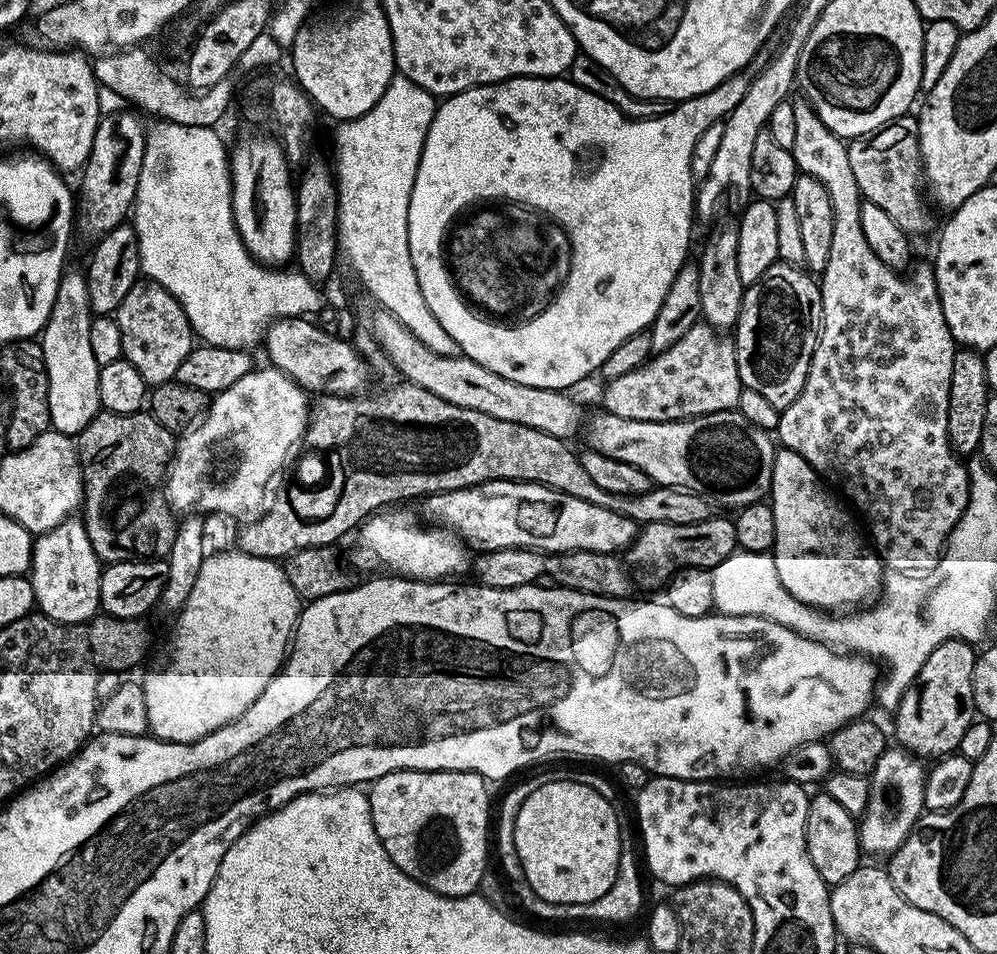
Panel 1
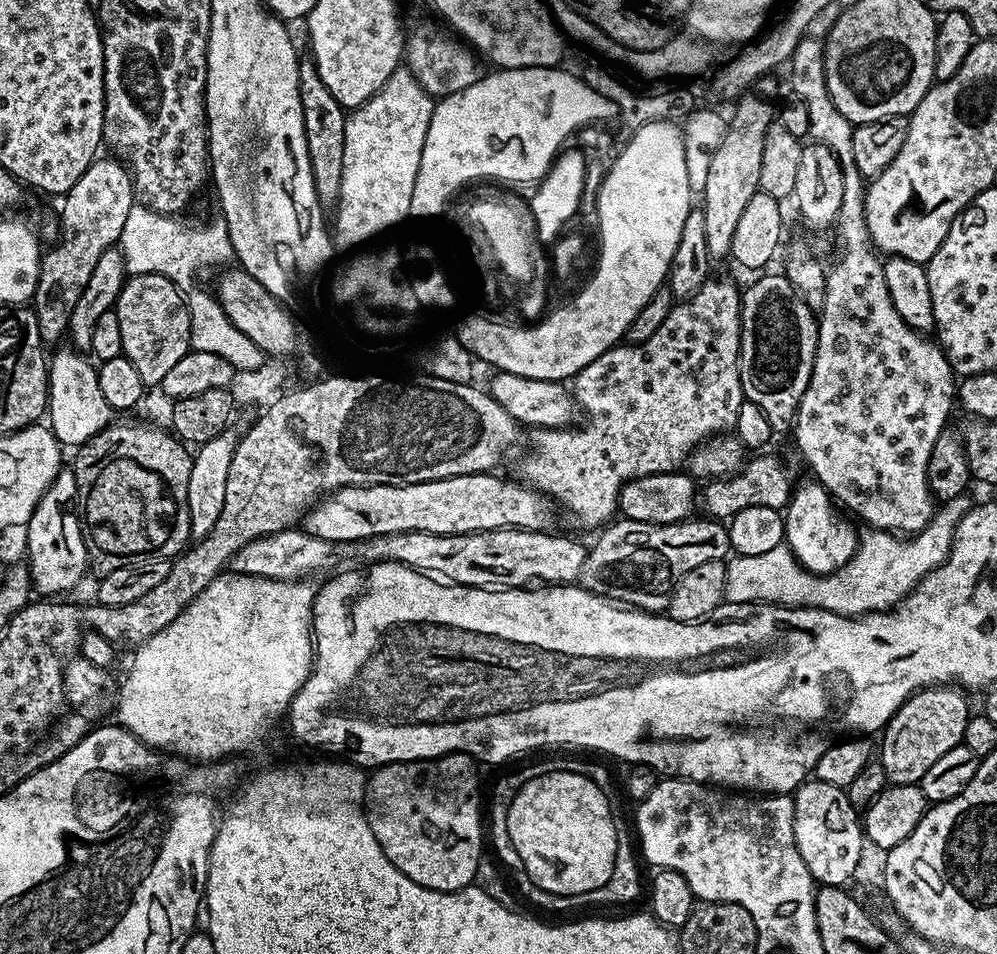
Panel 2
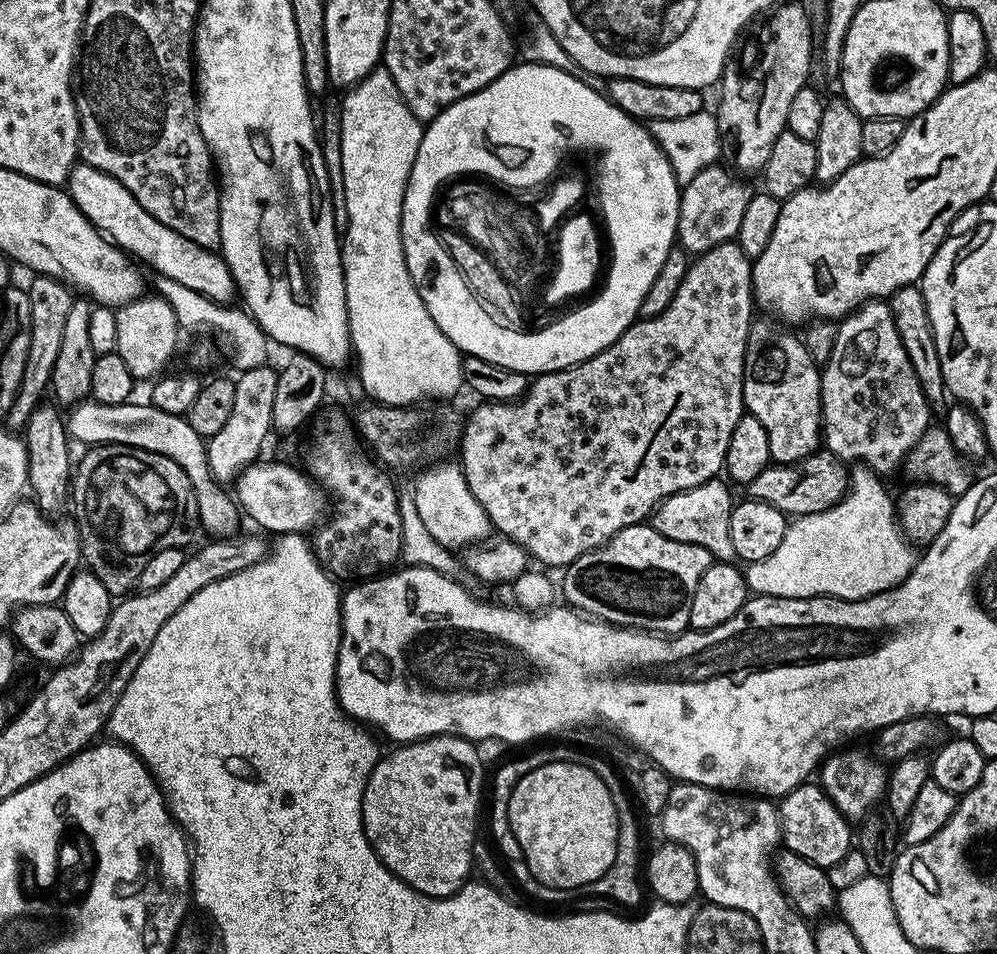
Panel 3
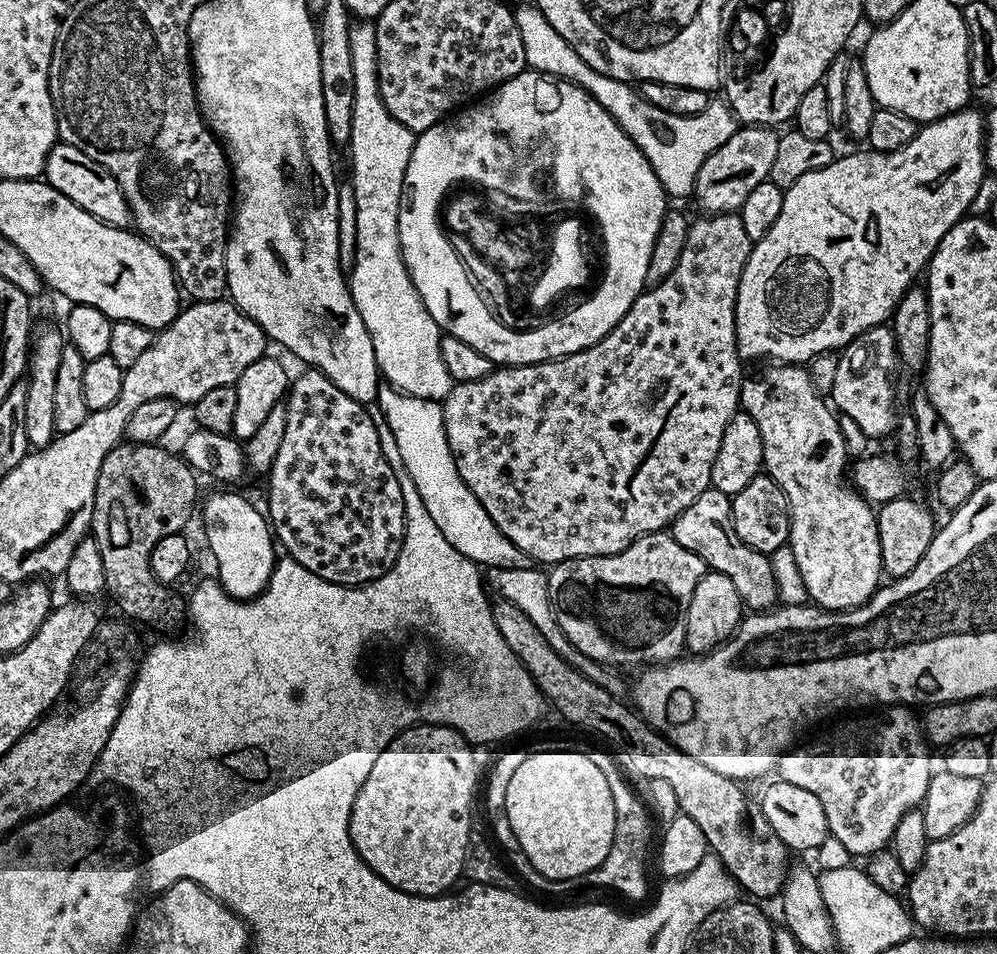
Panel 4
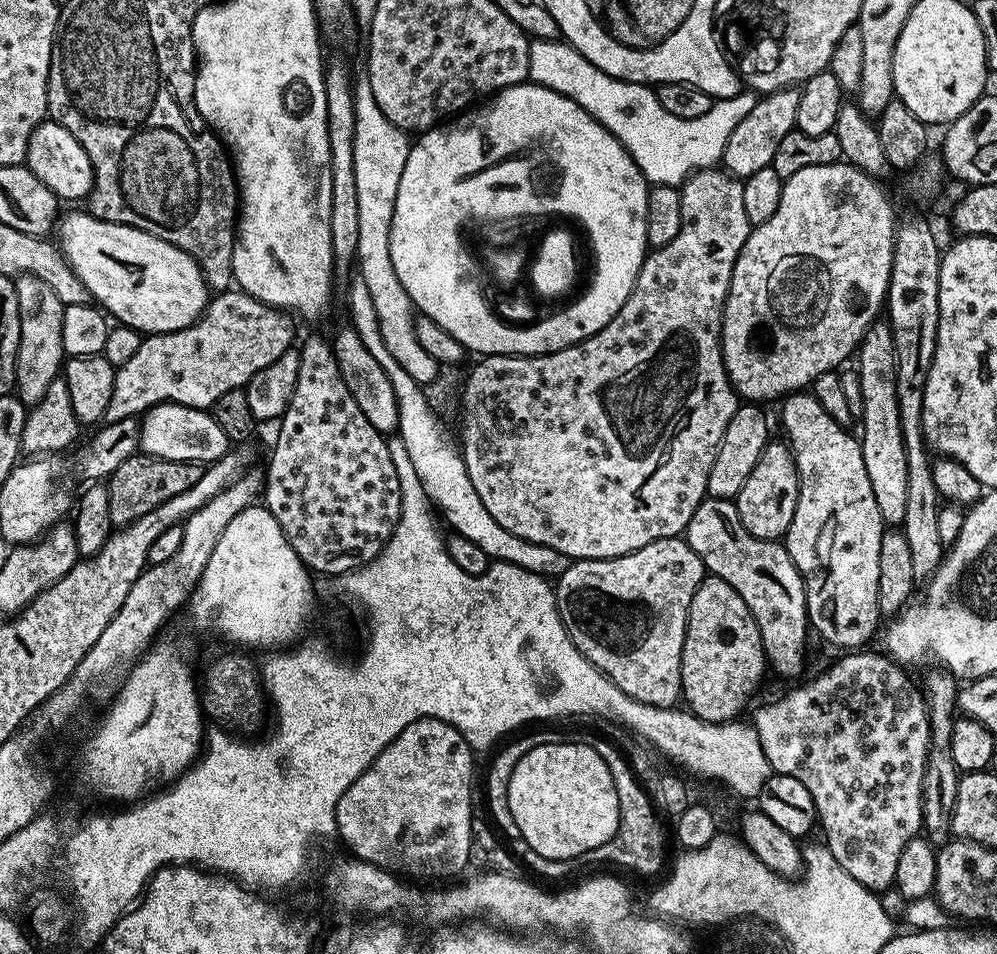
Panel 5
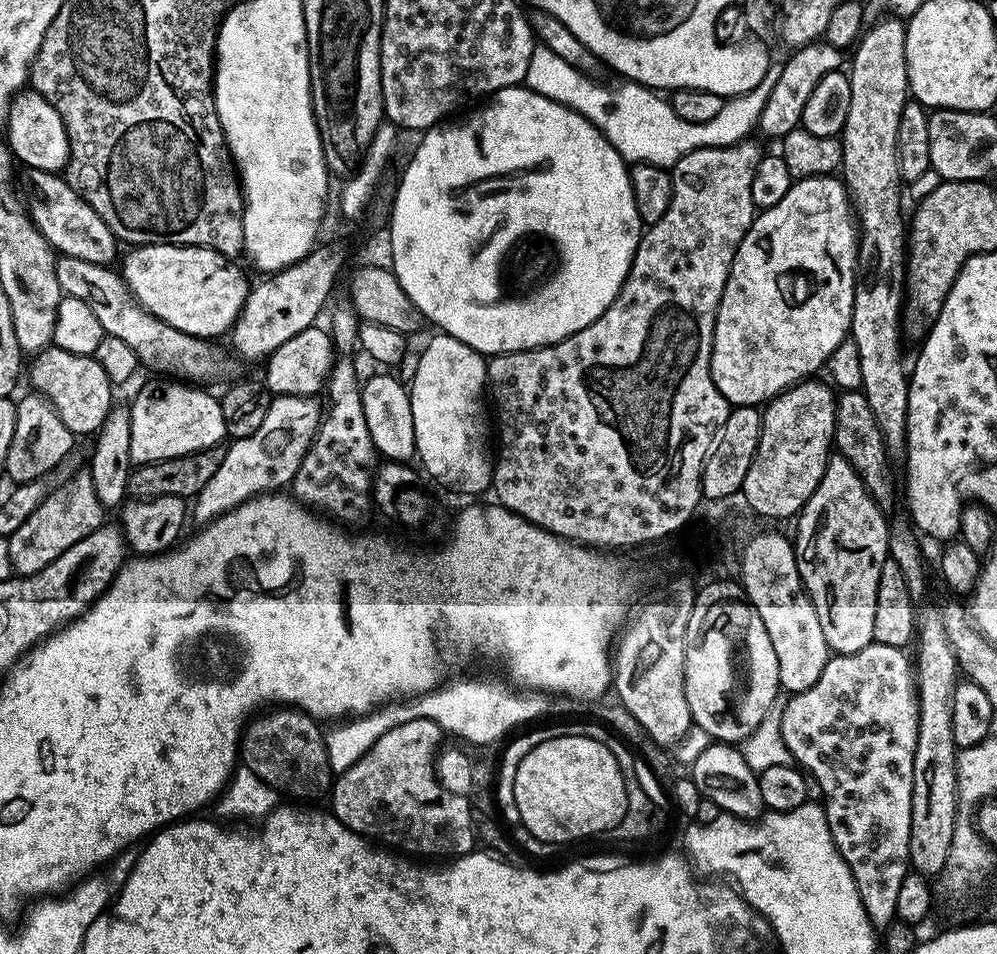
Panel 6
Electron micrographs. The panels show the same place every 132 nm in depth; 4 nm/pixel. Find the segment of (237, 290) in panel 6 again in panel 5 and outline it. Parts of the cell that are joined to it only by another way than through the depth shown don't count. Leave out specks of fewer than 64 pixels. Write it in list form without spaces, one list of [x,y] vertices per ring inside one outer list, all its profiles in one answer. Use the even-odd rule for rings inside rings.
[[[84,210],[72,212],[62,220],[58,224],[60,251],[64,253],[68,265],[78,274],[80,281],[87,286],[89,297],[113,321],[136,328],[141,334],[173,332],[193,324],[208,307],[210,289],[204,281],[204,272],[190,253],[183,252],[170,242],[162,242],[162,238],[154,238],[154,234],[146,234],[146,230],[99,220],[97,216]]]

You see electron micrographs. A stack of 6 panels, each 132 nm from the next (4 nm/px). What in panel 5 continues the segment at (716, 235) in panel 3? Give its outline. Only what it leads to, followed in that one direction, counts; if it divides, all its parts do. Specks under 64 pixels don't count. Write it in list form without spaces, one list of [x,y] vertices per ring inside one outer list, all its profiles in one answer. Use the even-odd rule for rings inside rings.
[[[789,86],[757,99],[753,110],[746,114],[742,122],[734,128],[733,134],[730,134],[726,150],[723,152],[723,167],[737,178],[769,167],[782,138],[795,129],[800,97],[799,89]]]

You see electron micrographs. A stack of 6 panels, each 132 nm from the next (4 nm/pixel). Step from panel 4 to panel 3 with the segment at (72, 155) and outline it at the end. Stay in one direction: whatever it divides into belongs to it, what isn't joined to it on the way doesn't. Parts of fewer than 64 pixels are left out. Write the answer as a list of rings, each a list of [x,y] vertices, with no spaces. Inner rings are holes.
[[[77,162],[68,173],[66,191],[92,227],[99,228],[117,248],[124,249],[141,265],[149,264],[157,277],[178,282],[178,286],[186,286],[186,290],[194,290],[216,304],[228,306],[237,299],[236,283],[219,251],[198,246],[198,242],[182,238],[182,234],[170,230],[170,226],[162,226],[162,222],[158,222],[154,214],[142,210],[138,198],[110,174]]]

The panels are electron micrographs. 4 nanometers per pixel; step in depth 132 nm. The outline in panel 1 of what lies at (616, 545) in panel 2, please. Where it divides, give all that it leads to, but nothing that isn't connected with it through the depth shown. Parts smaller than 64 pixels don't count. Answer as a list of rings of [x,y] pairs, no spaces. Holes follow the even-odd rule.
[[[713,518],[694,526],[670,526],[666,522],[646,524],[637,531],[635,540],[626,549],[626,567],[637,589],[663,589],[680,569],[711,570],[737,548],[736,525],[731,519]]]

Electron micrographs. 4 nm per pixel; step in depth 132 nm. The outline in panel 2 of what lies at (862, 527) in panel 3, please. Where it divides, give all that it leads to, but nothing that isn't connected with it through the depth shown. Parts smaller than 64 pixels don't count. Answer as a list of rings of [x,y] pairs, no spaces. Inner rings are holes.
[[[967,495],[959,496],[947,501],[944,508],[935,513],[932,521],[921,532],[911,538],[901,538],[899,535],[879,530],[868,530],[859,537],[856,553],[846,567],[828,576],[817,576],[815,572],[807,572],[796,560],[796,555],[788,548],[787,543],[774,546],[767,554],[754,554],[753,556],[733,555],[727,561],[728,594],[727,599],[733,600],[736,606],[741,604],[782,604],[789,608],[821,608],[837,612],[843,616],[866,616],[869,612],[886,612],[895,609],[904,603],[914,592],[918,585],[935,568],[940,567],[952,549],[952,539],[956,527],[962,517],[968,513],[970,501]]]

